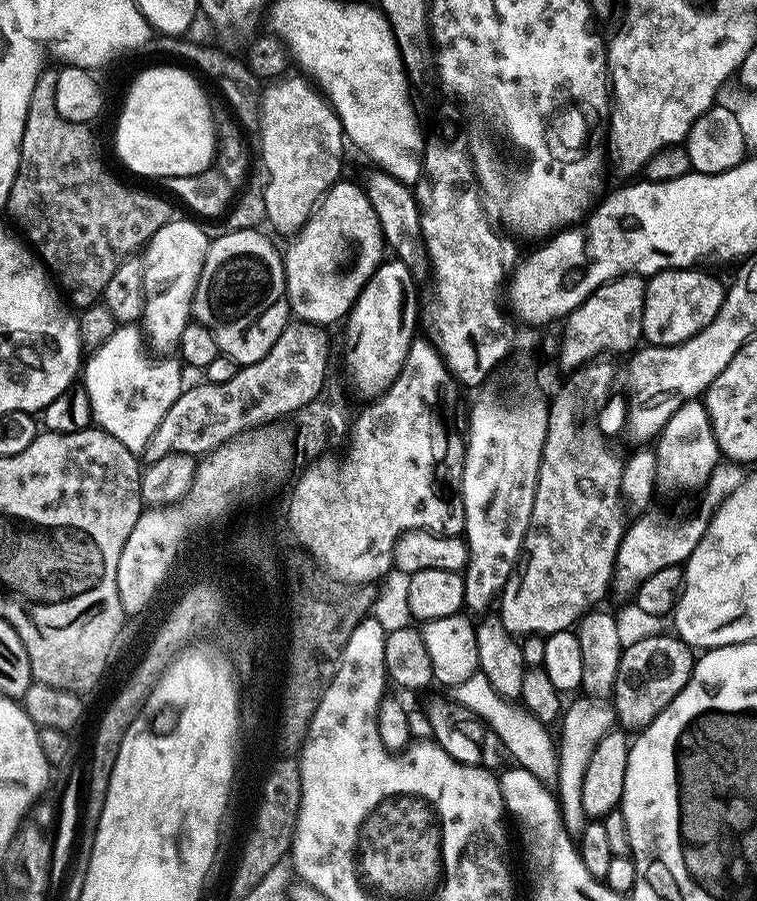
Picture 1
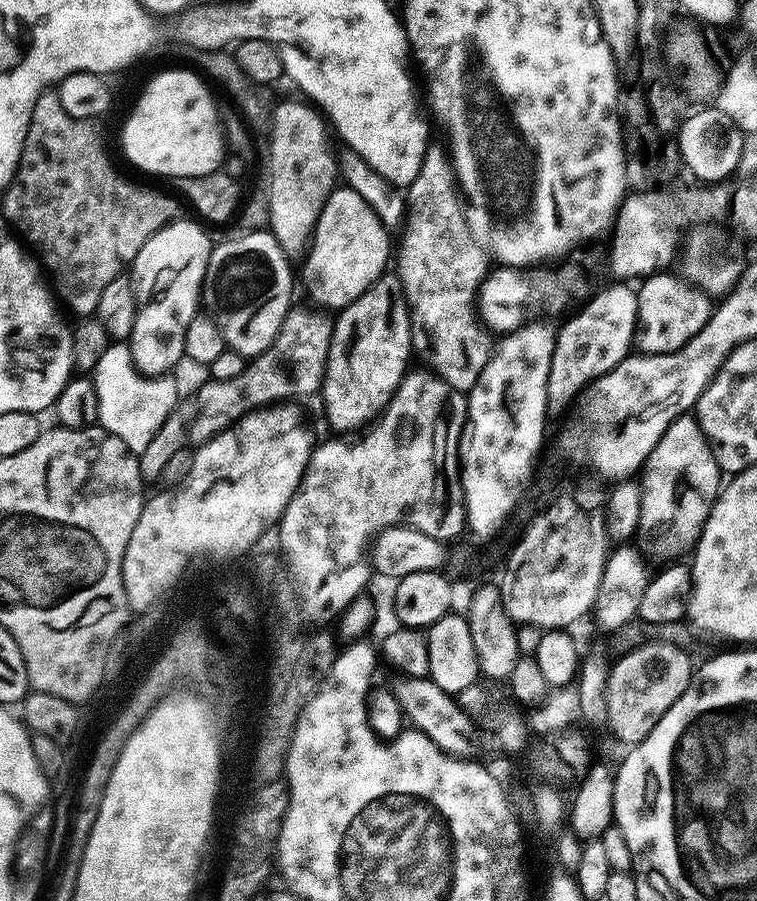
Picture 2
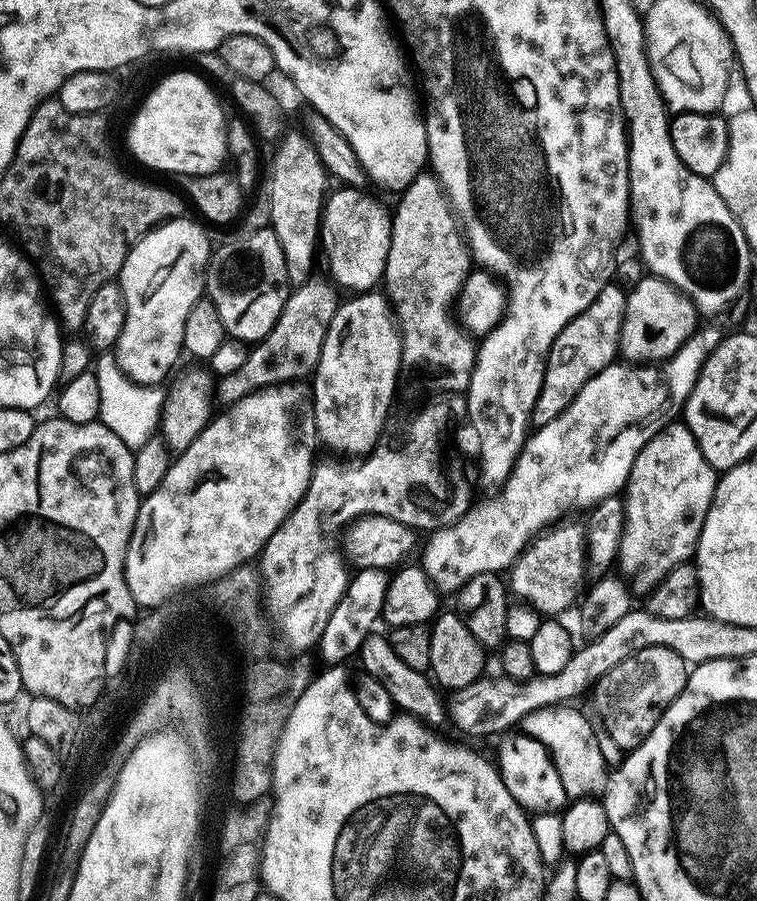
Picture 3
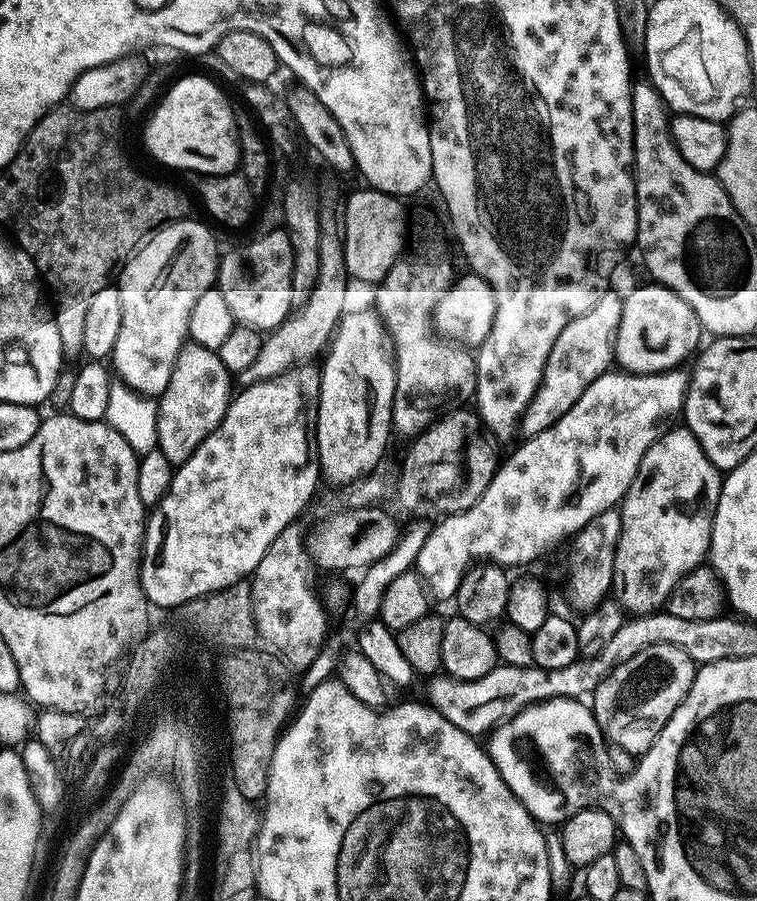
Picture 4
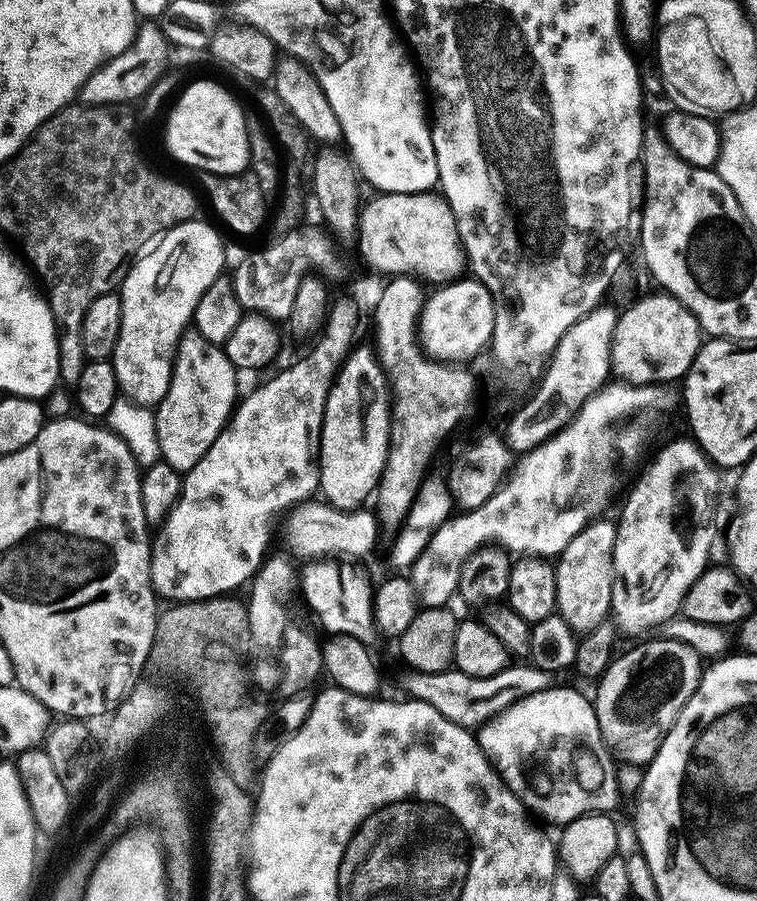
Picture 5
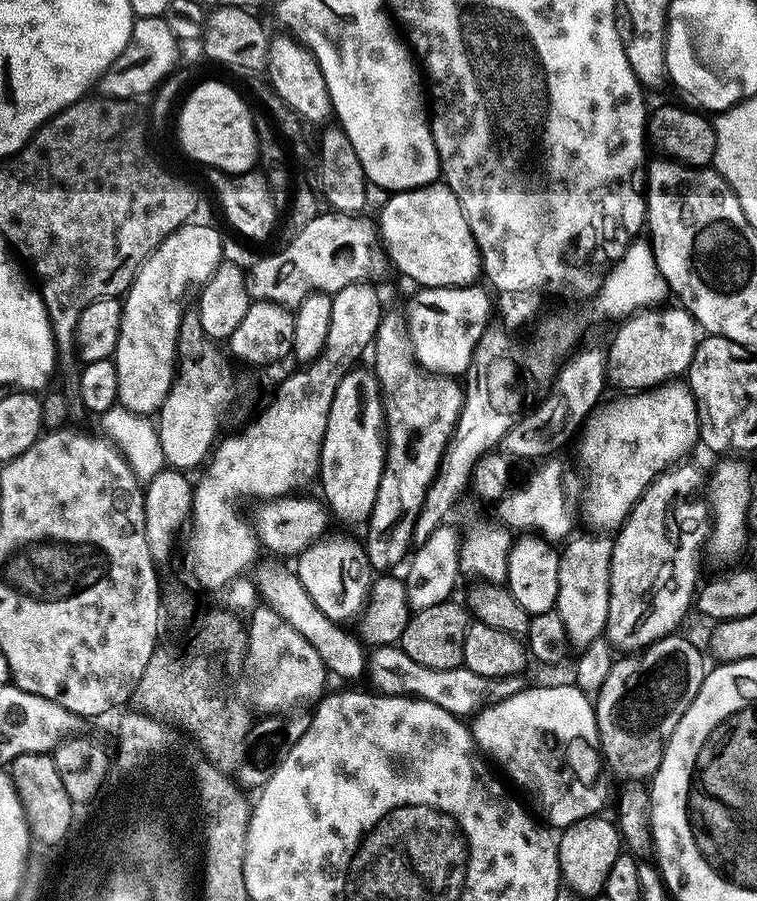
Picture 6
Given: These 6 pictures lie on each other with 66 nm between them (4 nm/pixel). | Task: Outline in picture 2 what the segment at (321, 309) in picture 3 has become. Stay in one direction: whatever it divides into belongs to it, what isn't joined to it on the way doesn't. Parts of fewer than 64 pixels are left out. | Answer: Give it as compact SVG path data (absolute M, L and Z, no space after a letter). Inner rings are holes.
M298 308L289 311L278 334L272 339L272 345L265 352L256 352L253 360L251 357L245 363L242 374L225 380L209 379L208 384L201 386L196 400L202 407L212 408L212 412L201 414L201 424L196 428L197 441L203 442L214 433L227 429L250 409L282 402L287 398L308 396L311 392L312 395L319 393L333 321L327 320L320 312Z

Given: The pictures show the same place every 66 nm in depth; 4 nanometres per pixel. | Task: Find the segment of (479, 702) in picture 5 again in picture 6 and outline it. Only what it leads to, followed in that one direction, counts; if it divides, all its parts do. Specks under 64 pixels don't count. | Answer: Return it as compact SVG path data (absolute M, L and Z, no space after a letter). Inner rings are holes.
M380 646L375 649L376 657L366 664L367 679L372 679L371 687L385 696L411 696L428 700L434 706L446 710L457 718L468 718L478 712L488 701L505 700L521 691L520 676L492 678L479 676L463 666L450 670L430 670L414 658L410 658L398 646Z

